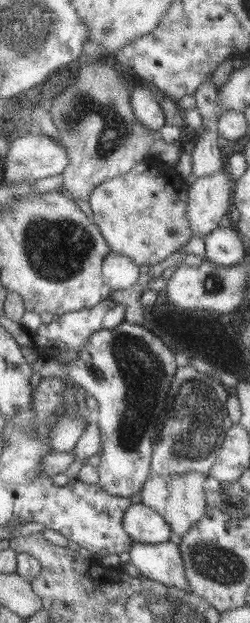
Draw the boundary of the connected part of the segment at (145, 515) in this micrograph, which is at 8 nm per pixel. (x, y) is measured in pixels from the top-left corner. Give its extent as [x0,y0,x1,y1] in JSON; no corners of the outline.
[123,502,173,542]

